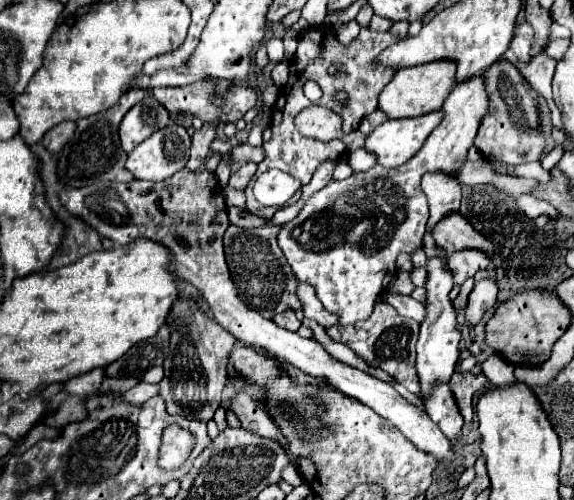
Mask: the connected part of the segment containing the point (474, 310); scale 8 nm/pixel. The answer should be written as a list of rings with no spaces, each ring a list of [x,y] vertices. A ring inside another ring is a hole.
[[[487,277],[487,279],[481,279],[481,281],[475,281],[475,287],[473,291],[469,293],[469,303],[467,303],[467,323],[469,325],[475,325],[479,323],[479,319],[483,317],[485,313],[485,307],[493,307],[495,301],[497,301],[497,283],[493,277]]]

